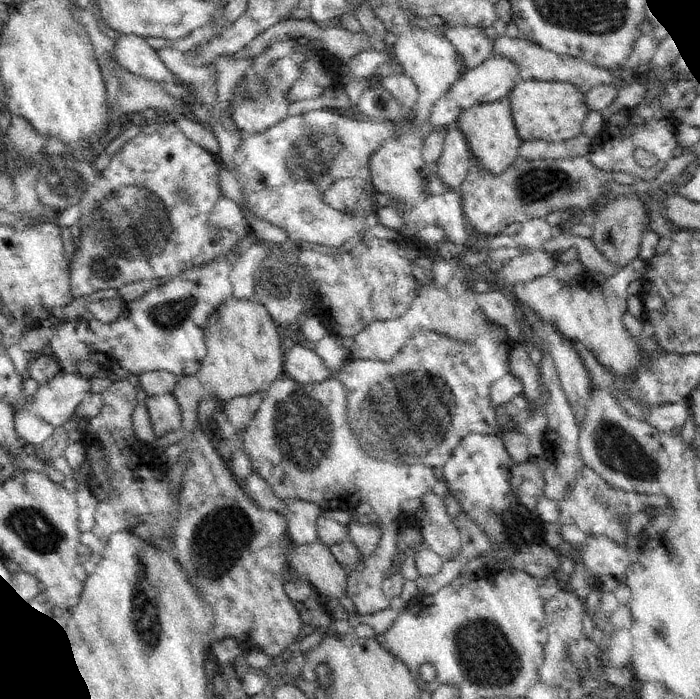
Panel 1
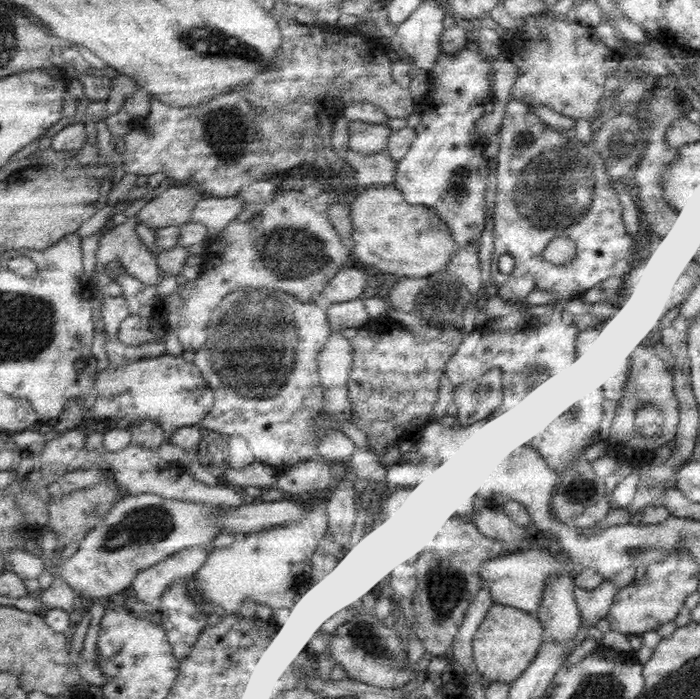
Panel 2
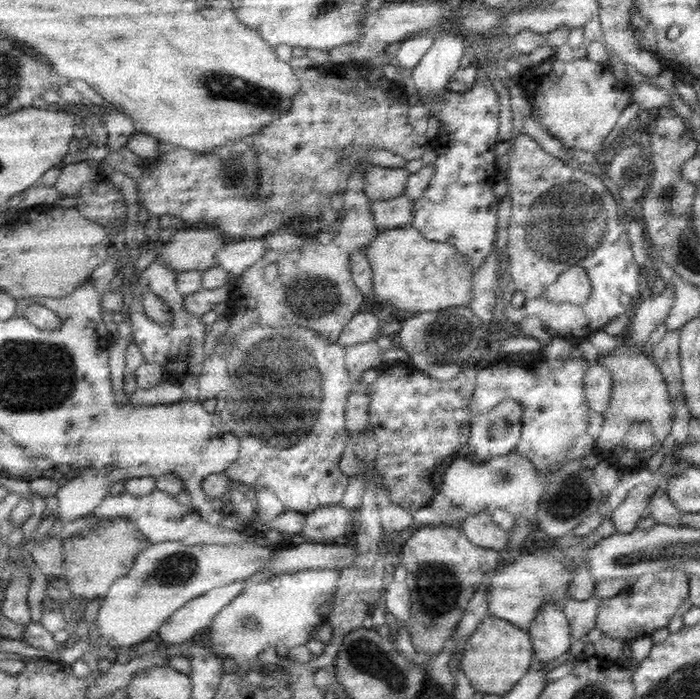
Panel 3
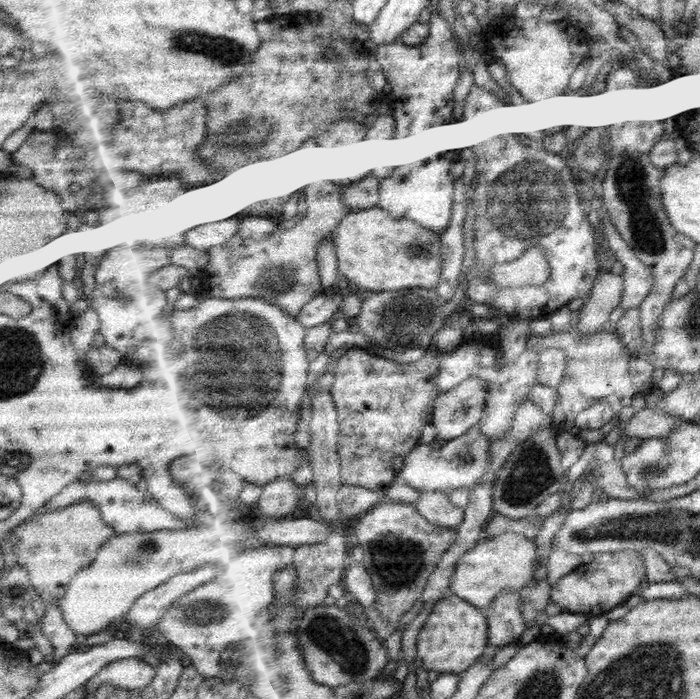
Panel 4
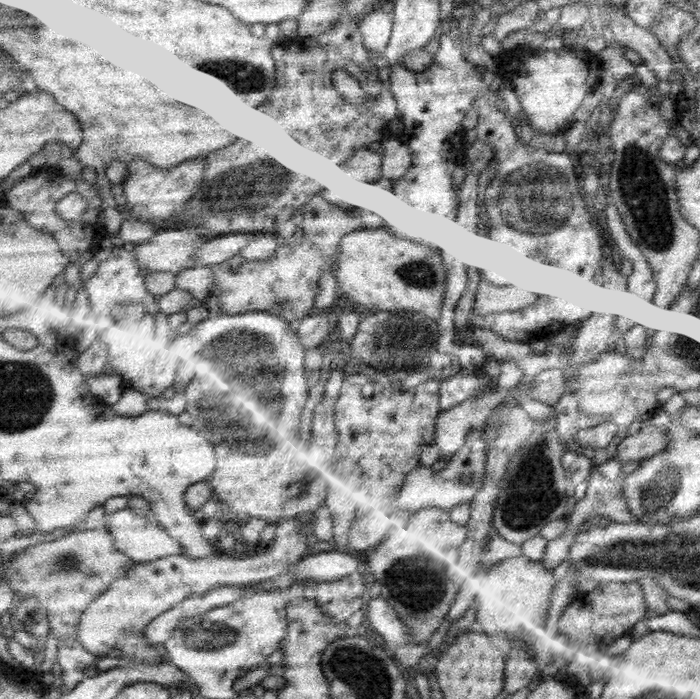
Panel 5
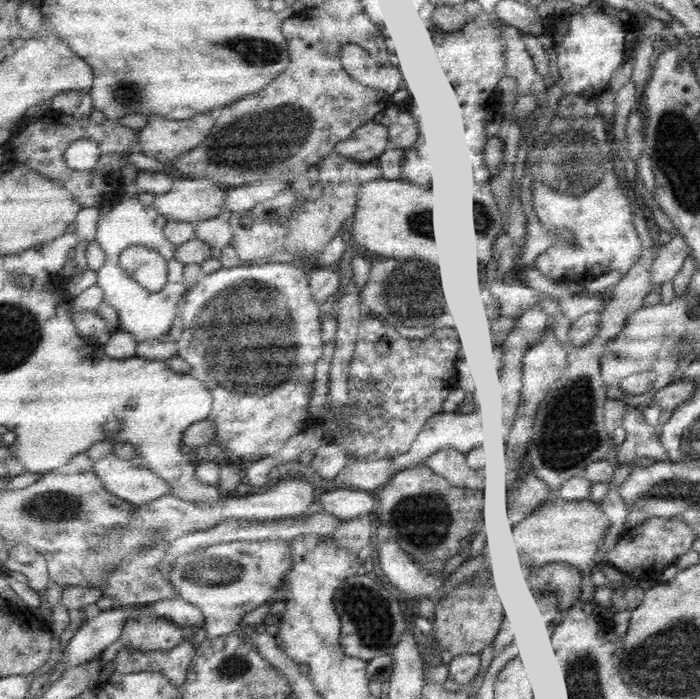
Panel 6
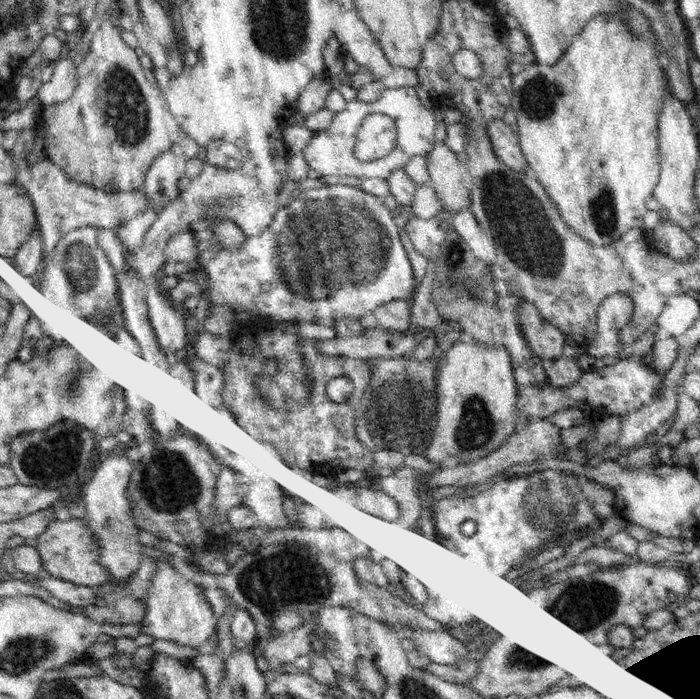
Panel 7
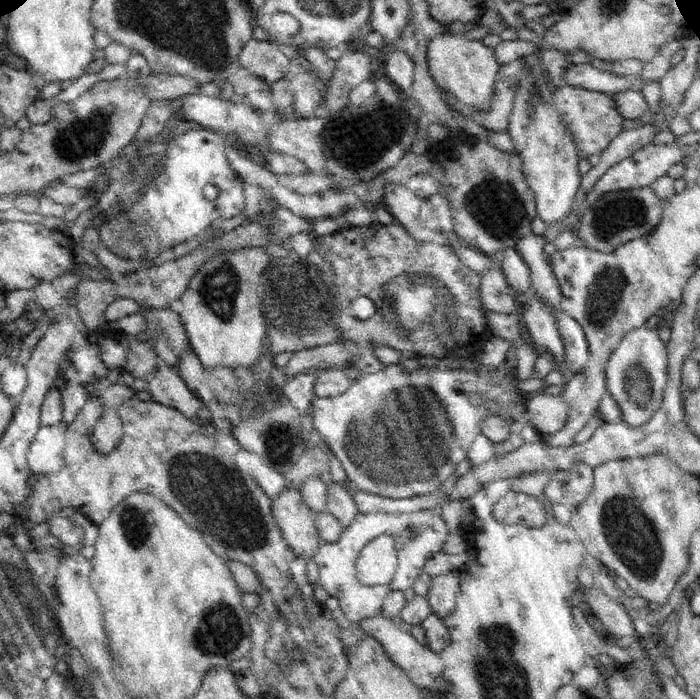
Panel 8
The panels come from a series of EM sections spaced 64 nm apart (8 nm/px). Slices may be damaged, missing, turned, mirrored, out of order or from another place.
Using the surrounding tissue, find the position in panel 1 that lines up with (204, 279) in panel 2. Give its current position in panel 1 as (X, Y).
(365, 493)

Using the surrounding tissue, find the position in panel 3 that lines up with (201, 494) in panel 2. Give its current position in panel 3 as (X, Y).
(225, 540)

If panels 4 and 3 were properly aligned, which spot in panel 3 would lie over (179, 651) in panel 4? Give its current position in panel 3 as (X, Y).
(217, 660)

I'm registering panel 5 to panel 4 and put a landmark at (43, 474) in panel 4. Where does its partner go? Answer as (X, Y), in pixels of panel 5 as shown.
(53, 504)

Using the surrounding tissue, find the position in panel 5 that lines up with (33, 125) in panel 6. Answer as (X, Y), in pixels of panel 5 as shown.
(24, 178)

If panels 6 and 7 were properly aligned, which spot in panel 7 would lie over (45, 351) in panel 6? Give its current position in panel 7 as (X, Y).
(277, 73)

